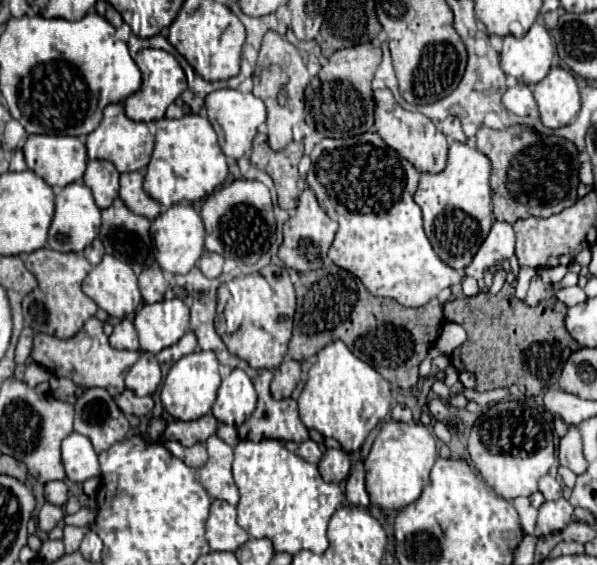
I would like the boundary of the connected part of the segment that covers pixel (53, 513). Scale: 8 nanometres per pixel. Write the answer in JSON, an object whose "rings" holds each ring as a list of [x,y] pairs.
{"rings":[[[46,502],[38,512],[38,528],[42,528],[44,532],[50,532],[54,526],[62,522],[62,518],[64,518],[64,508]]]}

